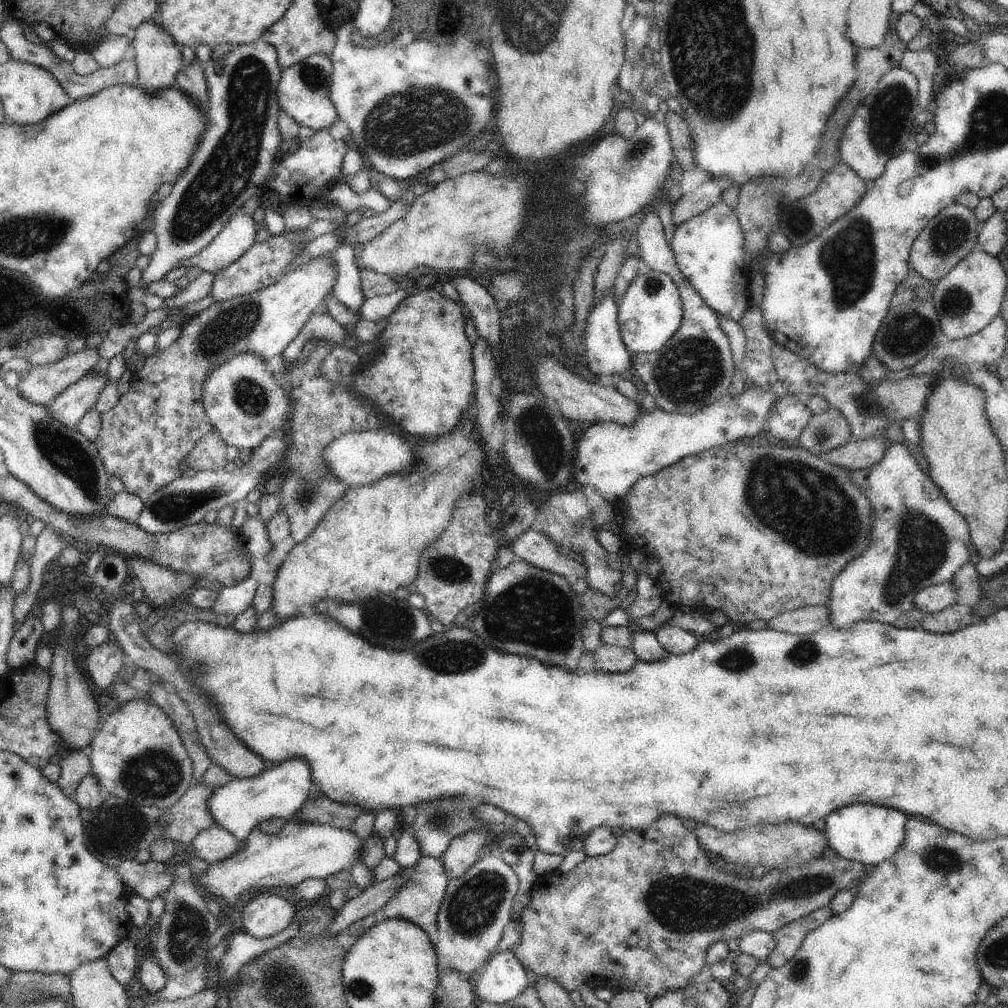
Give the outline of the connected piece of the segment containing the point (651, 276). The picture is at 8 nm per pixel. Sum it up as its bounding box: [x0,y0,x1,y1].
[617,271,683,354]

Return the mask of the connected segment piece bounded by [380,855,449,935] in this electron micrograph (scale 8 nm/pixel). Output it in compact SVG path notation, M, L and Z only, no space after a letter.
M424 856L415 865L409 881L398 894L390 899L381 911L385 920L404 919L419 926L425 933L434 935L437 930L437 914L448 884L449 878L443 860L435 856Z

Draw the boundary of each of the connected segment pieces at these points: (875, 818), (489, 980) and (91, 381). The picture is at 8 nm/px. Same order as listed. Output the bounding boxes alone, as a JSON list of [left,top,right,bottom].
[[824,804,908,868],[474,949,529,1004],[48,373,109,428]]

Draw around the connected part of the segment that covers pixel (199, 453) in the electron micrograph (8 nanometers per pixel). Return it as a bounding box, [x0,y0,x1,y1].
[185,431,228,471]

